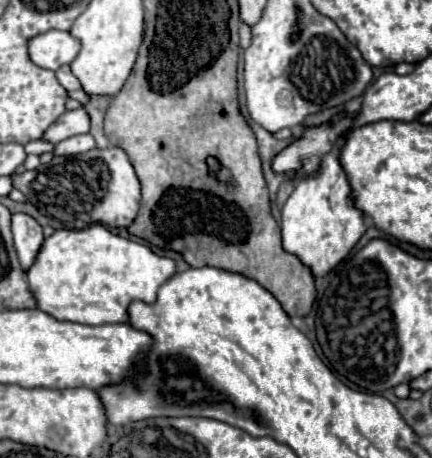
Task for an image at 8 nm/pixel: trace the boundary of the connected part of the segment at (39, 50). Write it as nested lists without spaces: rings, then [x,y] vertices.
[[[46,31],[28,41],[28,55],[32,63],[50,71],[72,63],[78,49],[78,39],[74,39],[68,31]]]

